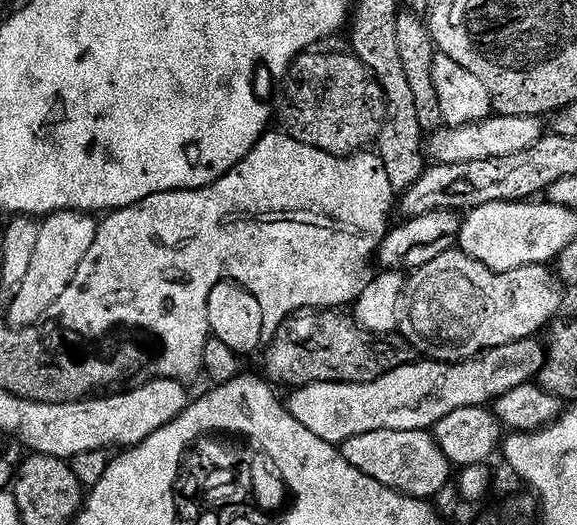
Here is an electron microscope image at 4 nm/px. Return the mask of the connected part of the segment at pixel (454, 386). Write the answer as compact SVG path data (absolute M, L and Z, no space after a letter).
M531 338L502 346L491 352L486 352L476 360L465 360L462 364L441 364L438 360L429 358L415 359L413 364L400 366L384 378L376 378L376 382L367 384L337 384L336 382L316 382L312 386L293 389L289 393L288 407L290 413L316 434L316 438L324 438L331 446L341 446L358 434L372 434L372 430L416 430L425 432L432 430L441 420L448 418L452 410L465 408L480 408L493 405L508 390L516 390L516 386L531 383L540 374L548 355L547 349L542 349L541 339Z

